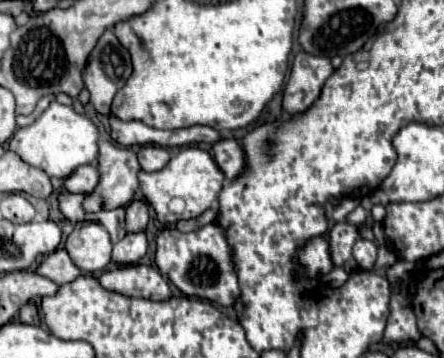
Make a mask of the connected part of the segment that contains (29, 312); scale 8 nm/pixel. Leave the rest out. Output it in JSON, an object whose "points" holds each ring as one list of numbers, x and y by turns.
{"points":[[32,301,26,303,26,307,22,307,22,311,20,311,20,321,22,321,22,323,32,323,32,325,38,325,38,323,40,323,38,307,36,307]]}

